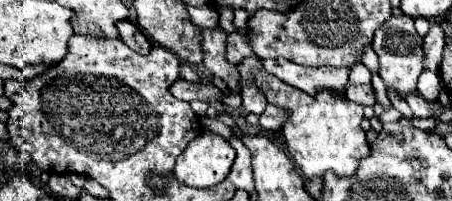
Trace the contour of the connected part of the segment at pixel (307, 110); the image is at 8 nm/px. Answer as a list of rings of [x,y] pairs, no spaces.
[[[254,69],[252,75],[254,83],[266,95],[268,103],[286,111],[286,121],[282,125],[286,147],[306,177],[322,177],[322,173],[328,169],[338,175],[354,175],[358,161],[366,157],[366,153],[370,153],[366,135],[360,127],[360,121],[364,117],[362,105],[340,97],[338,91],[326,87],[316,89],[314,95],[308,95],[292,85],[286,85],[264,69]]]

